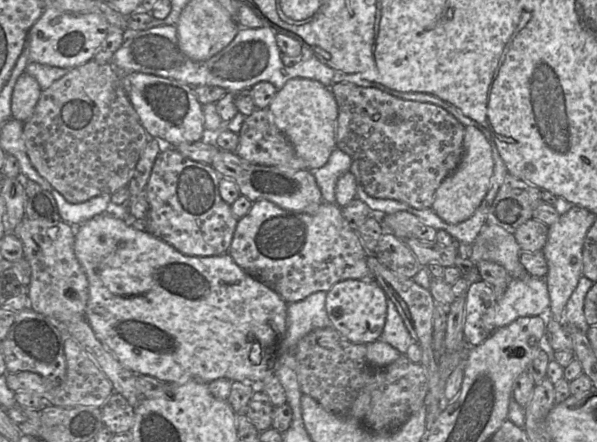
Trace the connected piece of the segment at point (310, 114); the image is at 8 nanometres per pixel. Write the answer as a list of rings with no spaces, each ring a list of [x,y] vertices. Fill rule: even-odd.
[[[293,78],[279,89],[268,106],[277,128],[293,145],[296,154],[314,171],[325,165],[336,148],[337,102],[330,88],[318,81]]]

